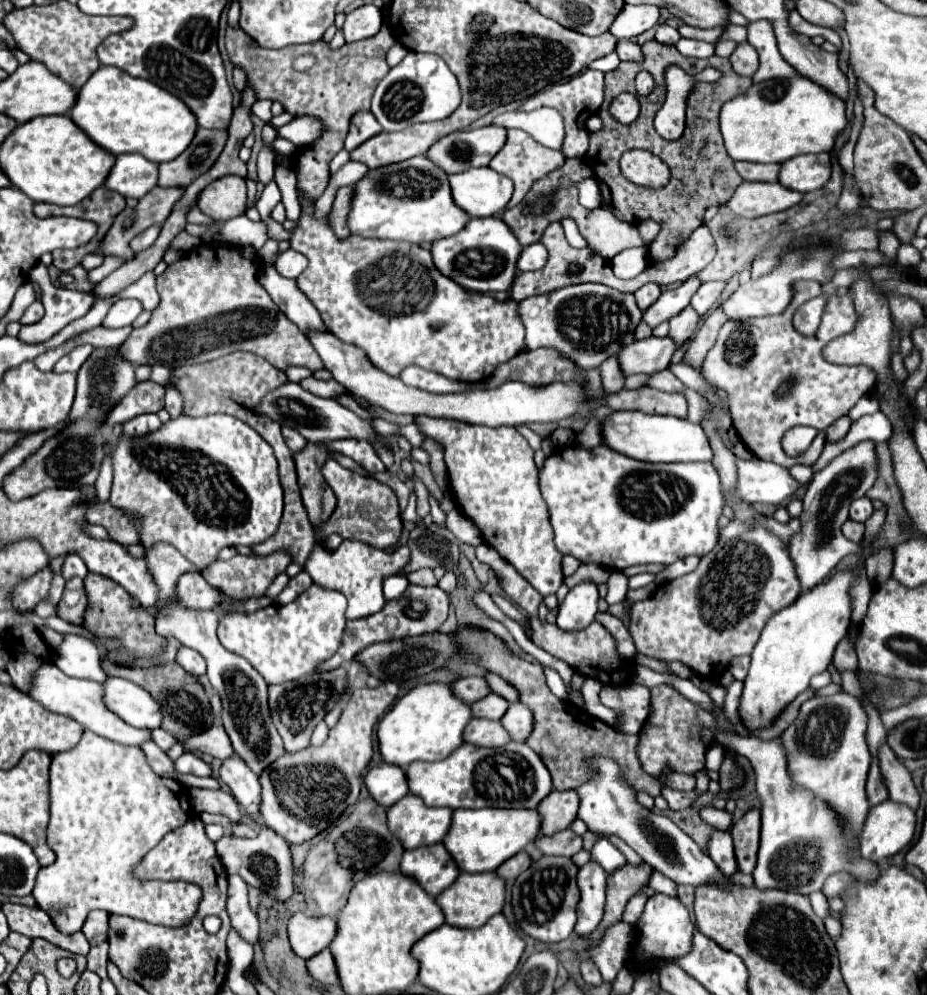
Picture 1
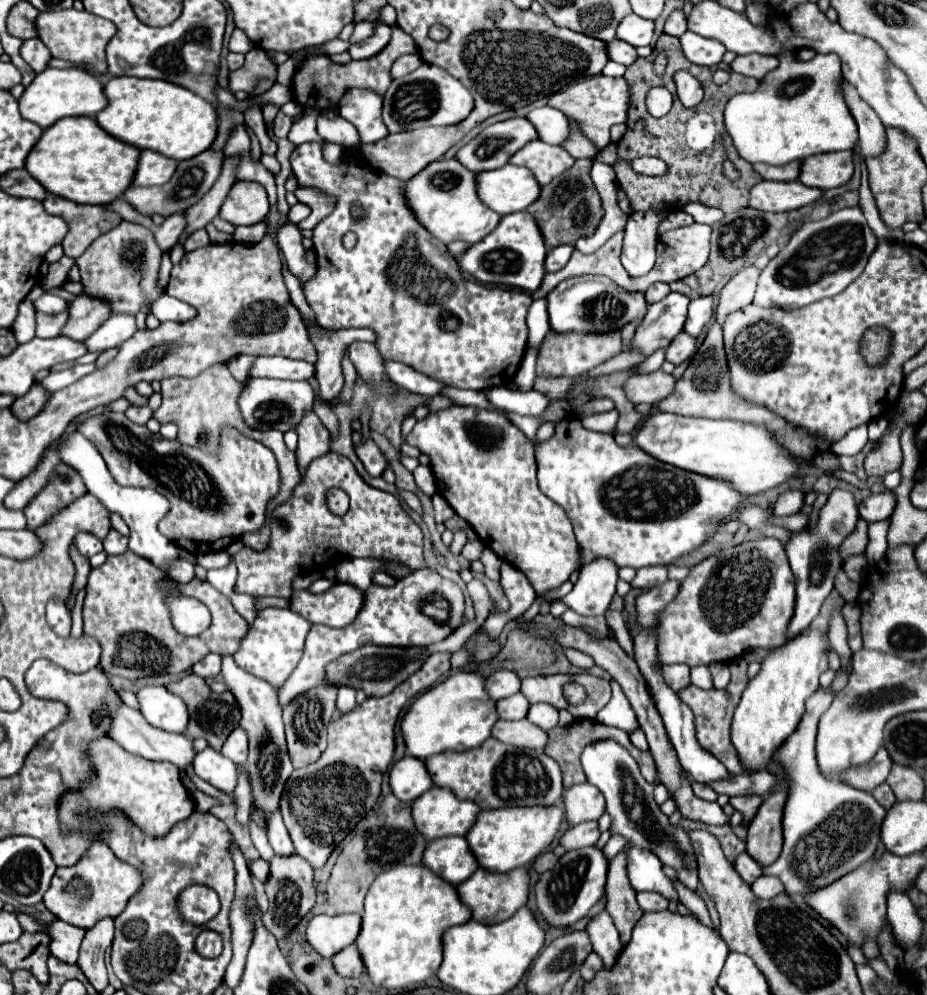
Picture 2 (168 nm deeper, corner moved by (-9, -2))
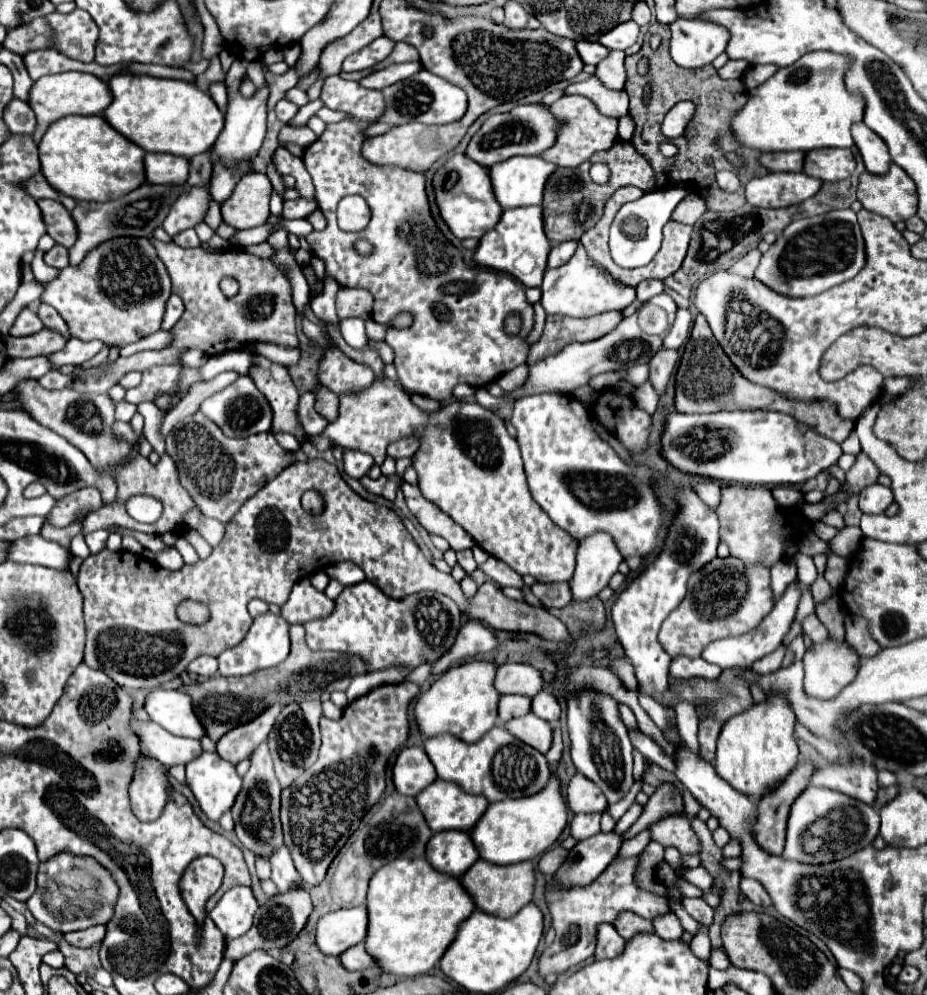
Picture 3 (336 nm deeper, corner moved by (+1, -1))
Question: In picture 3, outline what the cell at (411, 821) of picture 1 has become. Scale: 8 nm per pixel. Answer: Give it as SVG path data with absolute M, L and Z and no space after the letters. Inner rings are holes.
M436 779L436 783L430 783L422 793L418 793L416 803L432 831L450 831L450 829L470 831L484 813L484 809L488 807L488 801L482 795L468 795L460 791L456 783L444 783L440 779Z

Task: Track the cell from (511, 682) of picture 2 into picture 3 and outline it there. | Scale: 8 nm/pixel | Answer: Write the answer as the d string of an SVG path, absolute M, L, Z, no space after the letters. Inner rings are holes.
M504 663L496 671L494 687L500 695L516 693L516 695L534 697L536 693L542 691L544 679L542 679L542 673L536 671L532 665Z

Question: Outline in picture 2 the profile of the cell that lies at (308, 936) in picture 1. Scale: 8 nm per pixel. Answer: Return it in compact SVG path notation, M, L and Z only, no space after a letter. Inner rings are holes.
M338 914L338 916L314 916L308 924L308 942L324 958L332 958L346 946L354 944L362 926L360 914Z

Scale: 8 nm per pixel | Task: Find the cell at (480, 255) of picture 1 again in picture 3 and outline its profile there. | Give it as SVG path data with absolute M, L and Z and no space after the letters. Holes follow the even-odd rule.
M518 207L504 211L498 225L480 239L474 251L474 261L480 267L508 273L526 287L540 287L550 249L552 245L542 229L542 207Z

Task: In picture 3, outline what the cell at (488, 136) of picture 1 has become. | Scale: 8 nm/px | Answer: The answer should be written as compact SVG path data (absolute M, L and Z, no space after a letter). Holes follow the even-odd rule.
M540 103L520 105L508 113L490 115L484 121L484 125L472 135L466 147L466 155L480 163L482 167L492 167L498 161L506 161L514 155L540 155L542 151L552 147L554 139L556 139L556 121L552 119L548 107Z

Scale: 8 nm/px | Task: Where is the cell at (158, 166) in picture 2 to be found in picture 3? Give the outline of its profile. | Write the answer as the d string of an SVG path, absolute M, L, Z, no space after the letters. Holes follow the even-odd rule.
M152 155L144 157L144 177L148 183L186 183L188 159L176 155Z

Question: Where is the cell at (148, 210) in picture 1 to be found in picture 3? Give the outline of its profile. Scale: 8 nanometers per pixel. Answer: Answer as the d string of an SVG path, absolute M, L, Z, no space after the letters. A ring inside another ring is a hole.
M146 237L108 239L98 247L94 247L92 251L88 251L80 265L70 265L62 269L60 277L46 285L48 291L44 291L44 297L40 301L58 309L58 313L68 325L70 335L82 341L100 339L108 347L112 345L124 347L158 331L164 315L164 303L170 297L170 277L166 273L164 263L158 259L154 245Z

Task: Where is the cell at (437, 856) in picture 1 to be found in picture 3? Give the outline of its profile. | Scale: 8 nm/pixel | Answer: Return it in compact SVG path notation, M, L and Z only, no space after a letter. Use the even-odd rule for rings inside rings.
M442 831L428 841L426 859L436 871L458 879L478 861L478 851L468 833Z

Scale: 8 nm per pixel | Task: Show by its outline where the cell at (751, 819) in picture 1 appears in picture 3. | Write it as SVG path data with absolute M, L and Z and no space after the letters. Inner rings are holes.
M810 761L796 765L788 779L784 779L774 791L766 793L764 799L760 799L752 835L766 853L782 855L788 807L792 805L792 799L796 799L796 795L800 795L800 791L808 785L808 775L812 775L814 769L816 765L812 765Z

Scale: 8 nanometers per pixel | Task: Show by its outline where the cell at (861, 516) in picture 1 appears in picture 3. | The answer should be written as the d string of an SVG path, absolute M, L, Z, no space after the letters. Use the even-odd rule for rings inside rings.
M868 485L860 491L860 511L868 513L868 515L880 515L888 509L888 505L894 501L892 497L892 489L884 487L884 485Z

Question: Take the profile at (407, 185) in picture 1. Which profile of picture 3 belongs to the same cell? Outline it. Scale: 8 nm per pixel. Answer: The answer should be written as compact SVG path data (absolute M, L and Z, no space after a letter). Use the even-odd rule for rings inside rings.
M452 155L434 173L432 187L434 187L440 217L458 239L468 239L468 237L480 239L486 231L490 231L498 223L502 215L500 205L496 203L496 199L492 199L492 189L488 183L488 169L480 167L466 155Z

